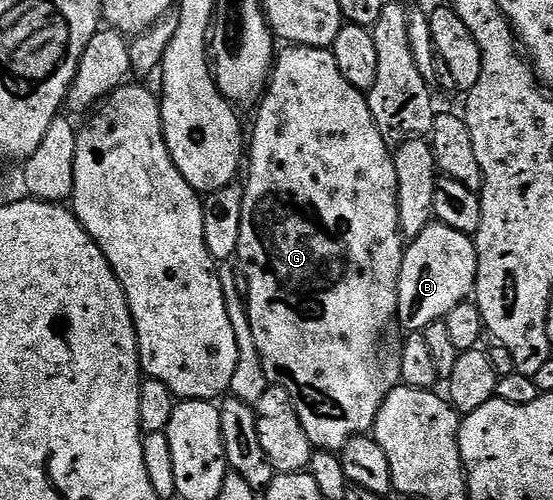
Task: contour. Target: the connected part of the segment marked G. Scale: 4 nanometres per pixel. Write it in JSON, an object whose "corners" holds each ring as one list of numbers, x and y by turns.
{"corners":[[284,47,274,58,274,67,271,70,266,91,257,105,257,111,259,113,255,116,255,129,252,132,250,129,249,151,245,156,245,176,247,172,247,184,244,183,242,185,244,202,241,206,240,242,237,253,237,260,241,265,241,274,247,279,245,289,245,295,247,295,246,327,253,334,253,342,257,342,257,350,261,354,261,362,263,363,263,369,265,370,268,381,272,385,284,388,289,394,289,398,297,410,297,418,301,422,301,426,305,430,305,434,309,438,311,445,325,452,338,453,339,449,345,446,345,442,349,438,362,436,370,433,374,429,375,419,381,410,381,406,385,402,385,398,396,388,401,380,399,367,401,366,401,350,403,349,403,345,401,343,401,335,399,336,400,329,397,327,397,317,399,315,399,275,401,274,401,266,403,265,405,237,399,230,398,180,397,170,394,169,394,162,392,160,393,152,387,141,384,140,383,135,377,130,375,119,367,105,366,95,351,85,349,78,345,78,345,74,341,74,341,66,337,66,337,58,335,57,334,51,325,48]]}

